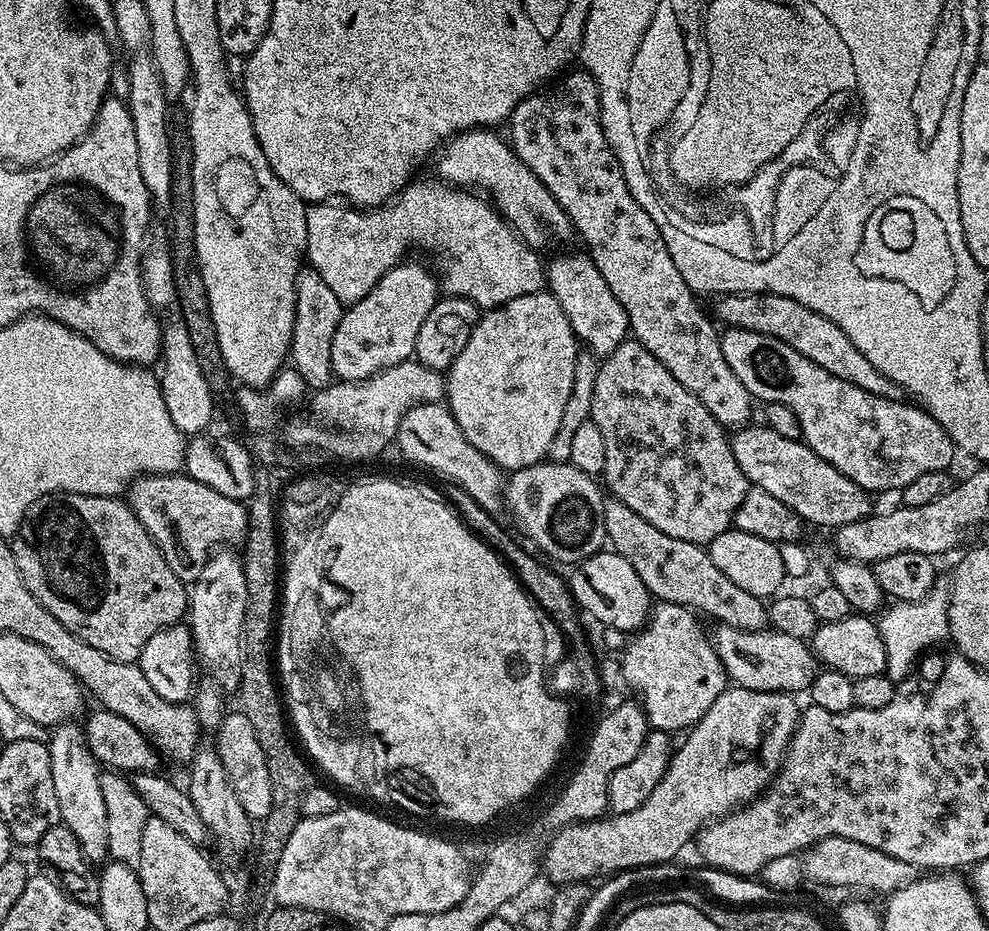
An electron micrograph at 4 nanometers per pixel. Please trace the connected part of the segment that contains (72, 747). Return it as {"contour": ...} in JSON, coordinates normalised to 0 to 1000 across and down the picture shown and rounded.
{"contour":[[[76,772],[52,783],[53,792],[48,792],[51,810],[51,831],[55,835],[55,850],[59,856],[62,882],[79,900],[83,917],[90,926],[105,926],[110,923],[109,897],[107,896],[107,860],[103,858],[103,823],[95,814],[85,792],[84,781]]]}

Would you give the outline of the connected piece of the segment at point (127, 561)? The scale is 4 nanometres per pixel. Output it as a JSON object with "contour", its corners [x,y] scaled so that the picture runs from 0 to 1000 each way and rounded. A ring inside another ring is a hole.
{"contour":[[[52,528],[50,533],[38,535],[38,539],[34,539],[30,544],[30,548],[26,548],[24,559],[20,562],[20,569],[11,581],[10,588],[14,604],[18,608],[18,617],[22,617],[22,625],[26,629],[26,634],[30,634],[30,638],[34,638],[34,642],[38,642],[38,647],[42,651],[47,651],[47,655],[51,655],[51,660],[55,660],[55,664],[59,664],[59,668],[63,668],[63,672],[67,677],[71,677],[83,690],[95,694],[95,698],[103,698],[103,702],[107,702],[113,709],[128,713],[141,710],[144,694],[148,694],[148,690],[152,690],[154,682],[160,681],[160,677],[164,677],[168,672],[183,669],[187,665],[190,656],[191,633],[188,631],[187,624],[182,623],[180,617],[176,617],[176,612],[172,612],[172,608],[168,608],[168,599],[164,599],[164,591],[160,591],[160,586],[156,582],[156,578],[152,578],[148,565],[144,565],[144,561],[140,561],[128,536],[116,533],[88,533],[74,528]]]}

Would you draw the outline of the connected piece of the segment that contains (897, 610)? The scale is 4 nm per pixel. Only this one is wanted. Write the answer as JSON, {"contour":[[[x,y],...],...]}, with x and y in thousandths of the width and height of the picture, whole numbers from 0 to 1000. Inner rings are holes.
{"contour":[[[946,626],[940,638],[931,644],[915,644],[902,647],[889,658],[888,669],[892,690],[896,694],[896,725],[909,733],[921,726],[924,714],[942,696],[953,687],[960,686],[959,681],[959,637],[953,626]]]}

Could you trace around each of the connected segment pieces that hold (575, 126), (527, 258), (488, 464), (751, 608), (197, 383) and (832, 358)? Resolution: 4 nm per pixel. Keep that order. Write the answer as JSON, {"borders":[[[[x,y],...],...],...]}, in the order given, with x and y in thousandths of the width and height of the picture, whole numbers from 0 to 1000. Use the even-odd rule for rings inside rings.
{"borders":[[[[589,75],[577,77],[524,110],[512,130],[518,159],[524,171],[545,191],[548,200],[560,208],[576,234],[579,246],[595,261],[594,270],[601,286],[609,299],[613,299],[613,307],[621,311],[621,320],[625,320],[633,333],[635,350],[642,365],[653,372],[653,376],[657,376],[657,380],[661,380],[661,385],[665,385],[665,389],[669,389],[669,393],[673,393],[673,397],[677,397],[677,402],[681,402],[681,406],[686,406],[686,410],[690,410],[690,415],[694,415],[694,419],[698,419],[698,423],[702,423],[702,427],[706,427],[706,432],[710,432],[714,440],[722,445],[727,455],[736,462],[749,461],[761,450],[762,426],[756,422],[754,415],[750,415],[750,410],[746,410],[746,402],[734,393],[725,349],[718,339],[716,345],[715,337],[704,323],[707,321],[700,315],[698,307],[694,307],[694,299],[686,294],[686,286],[681,286],[681,277],[677,277],[673,260],[665,243],[661,243],[661,234],[657,234],[657,230],[645,221],[637,200],[633,200],[629,178],[609,140],[607,102],[601,84]]],[[[441,191],[436,192],[422,192],[414,197],[399,214],[383,223],[365,226],[344,217],[320,217],[311,223],[310,282],[317,290],[322,290],[322,294],[326,294],[326,303],[330,303],[334,311],[338,311],[338,320],[342,320],[345,329],[370,320],[370,316],[378,311],[386,294],[390,294],[397,286],[405,282],[416,266],[438,271],[442,275],[441,284],[445,287],[444,308],[452,317],[466,318],[479,324],[486,333],[508,331],[512,324],[520,320],[540,316],[551,308],[552,284],[549,278],[546,280],[547,272],[541,266],[534,265],[488,209],[448,197]]],[[[452,433],[424,434],[404,450],[404,459],[400,461],[398,469],[399,480],[404,480],[404,485],[413,494],[426,498],[429,503],[438,503],[445,511],[457,516],[458,521],[463,522],[483,544],[498,552],[505,551],[505,546],[511,545],[509,527],[512,519],[511,508],[487,483],[479,483],[467,466],[459,445],[454,440]]],[[[622,535],[611,538],[611,575],[618,592],[624,593],[633,599],[633,604],[637,604],[637,608],[641,608],[641,617],[649,621],[655,639],[664,646],[681,647],[700,654],[709,663],[721,662],[724,668],[746,677],[770,679],[778,673],[774,646],[742,629],[742,625],[738,625],[738,621],[722,608],[715,588],[669,574],[669,569],[657,565],[653,556],[641,552],[633,539]]],[[[176,339],[175,342],[170,346],[168,344],[167,348],[163,351],[162,394],[164,393],[164,402],[161,401],[160,404],[162,418],[164,419],[165,431],[168,432],[168,438],[172,444],[172,449],[175,450],[182,464],[185,464],[188,468],[201,467],[209,461],[207,459],[213,453],[216,443],[218,444],[218,435],[208,407],[204,403],[204,397],[202,397],[202,391],[198,387],[192,359],[183,340]]],[[[747,314],[725,321],[723,343],[737,352],[762,354],[766,359],[779,359],[779,363],[787,363],[787,367],[795,367],[795,372],[807,376],[811,385],[819,385],[823,393],[831,393],[831,397],[839,397],[843,406],[851,406],[851,410],[859,410],[868,415],[868,419],[876,419],[880,423],[888,423],[897,430],[914,430],[916,422],[908,410],[896,406],[888,393],[883,393],[880,385],[855,363],[855,354],[839,342],[819,333],[819,329],[811,329],[811,324],[803,324],[803,320],[795,320],[778,314]]]]}

